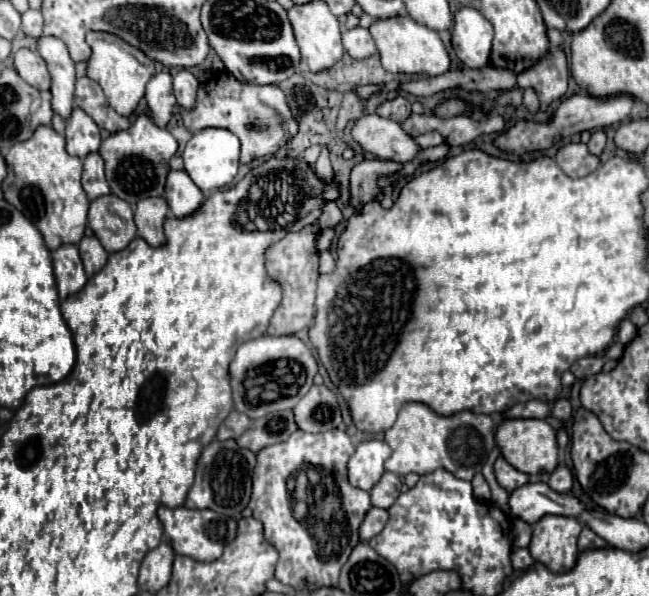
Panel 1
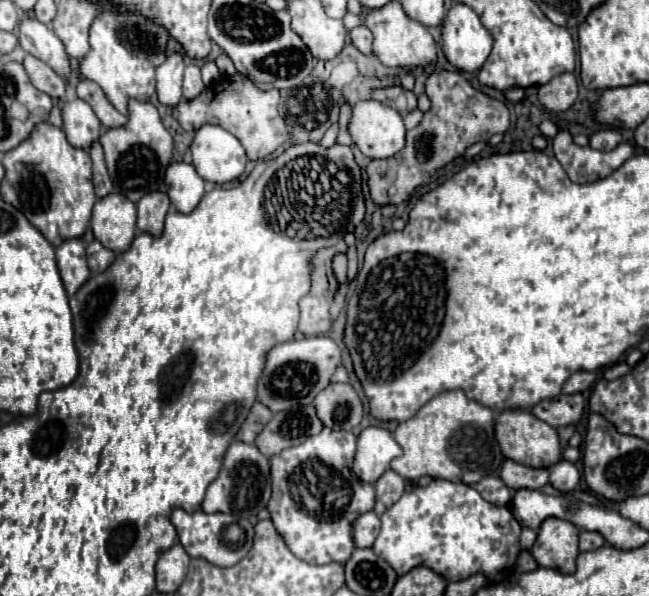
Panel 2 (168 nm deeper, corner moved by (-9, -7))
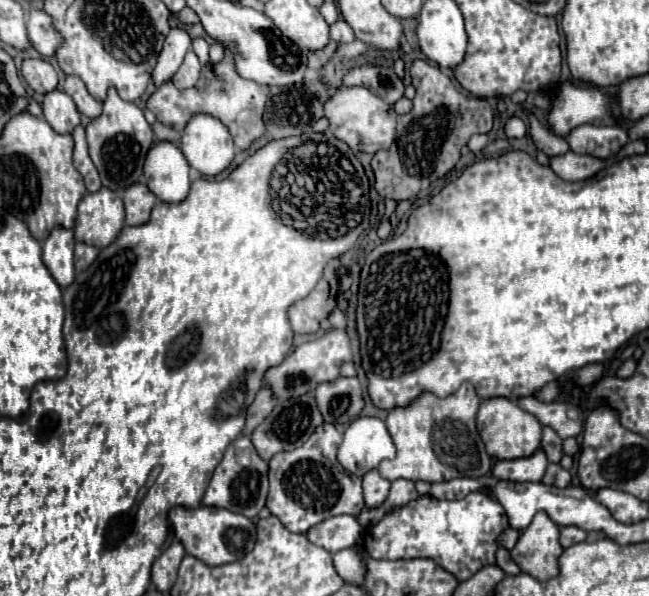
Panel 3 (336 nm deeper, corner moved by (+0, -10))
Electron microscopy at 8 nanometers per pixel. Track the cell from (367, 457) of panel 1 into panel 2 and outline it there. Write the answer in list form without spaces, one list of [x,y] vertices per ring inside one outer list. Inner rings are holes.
[[[366,428],[358,436],[358,450],[352,470],[362,482],[374,484],[390,468],[390,462],[396,456],[402,456],[402,450],[388,430]]]

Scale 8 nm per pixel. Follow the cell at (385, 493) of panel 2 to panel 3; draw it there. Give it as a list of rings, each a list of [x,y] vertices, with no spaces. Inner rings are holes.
[[[377,469],[367,471],[363,475],[363,495],[365,495],[365,505],[367,507],[379,507],[387,495],[389,495],[391,483],[379,475]]]

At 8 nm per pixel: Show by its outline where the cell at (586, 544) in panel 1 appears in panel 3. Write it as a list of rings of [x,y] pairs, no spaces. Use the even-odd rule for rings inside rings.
[[[561,527],[561,535],[559,535],[563,549],[585,541],[585,537],[587,537],[587,533],[583,529],[579,529],[579,527]]]

